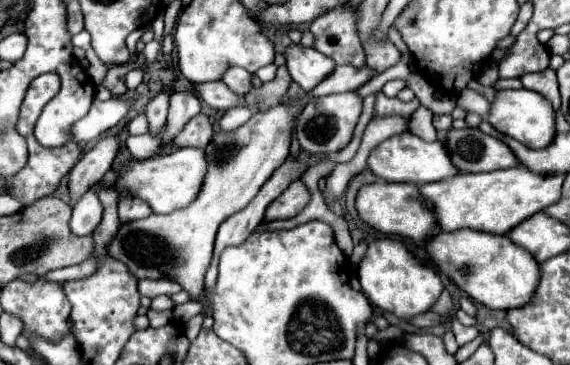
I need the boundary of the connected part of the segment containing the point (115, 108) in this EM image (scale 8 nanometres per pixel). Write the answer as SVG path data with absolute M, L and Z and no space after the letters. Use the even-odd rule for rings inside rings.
M96 98L92 102L90 112L80 122L76 122L76 128L72 128L74 142L78 144L92 142L106 130L114 128L126 116L130 106L132 106L132 100L124 100L124 98L110 98L106 102Z

